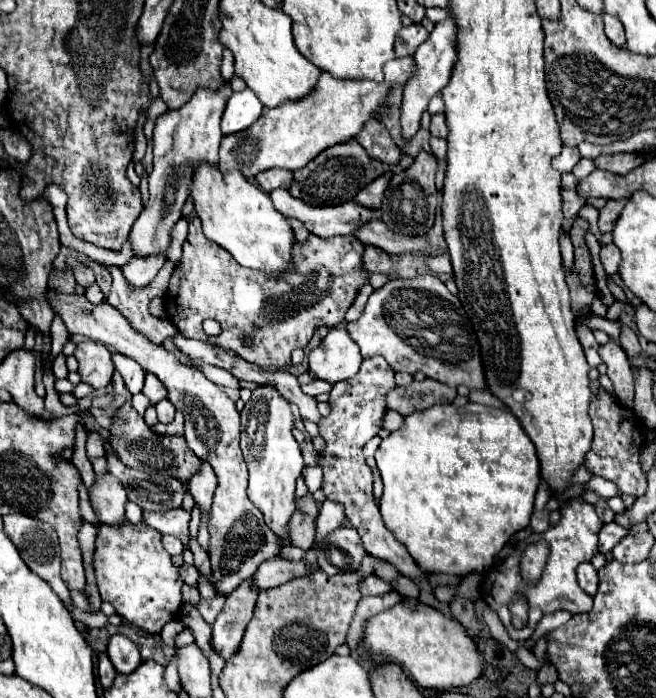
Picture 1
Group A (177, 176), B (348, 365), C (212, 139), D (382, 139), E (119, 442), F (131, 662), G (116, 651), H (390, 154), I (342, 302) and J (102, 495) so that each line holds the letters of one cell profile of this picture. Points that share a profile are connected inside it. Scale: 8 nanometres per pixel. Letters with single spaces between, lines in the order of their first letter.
A C
B
D H
E
F G
I
J

